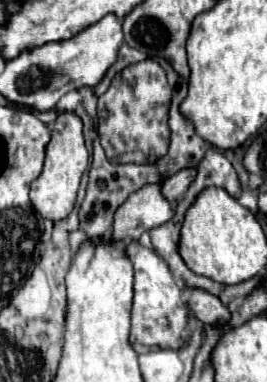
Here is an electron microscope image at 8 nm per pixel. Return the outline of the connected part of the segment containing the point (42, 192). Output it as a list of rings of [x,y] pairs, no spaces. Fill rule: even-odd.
[[[75,113],[59,115],[57,121],[53,123],[51,131],[53,131],[53,135],[47,145],[43,173],[31,183],[31,203],[41,213],[43,219],[49,219],[55,223],[55,221],[65,219],[75,207],[81,177],[89,167],[89,151],[85,147],[81,119]]]

